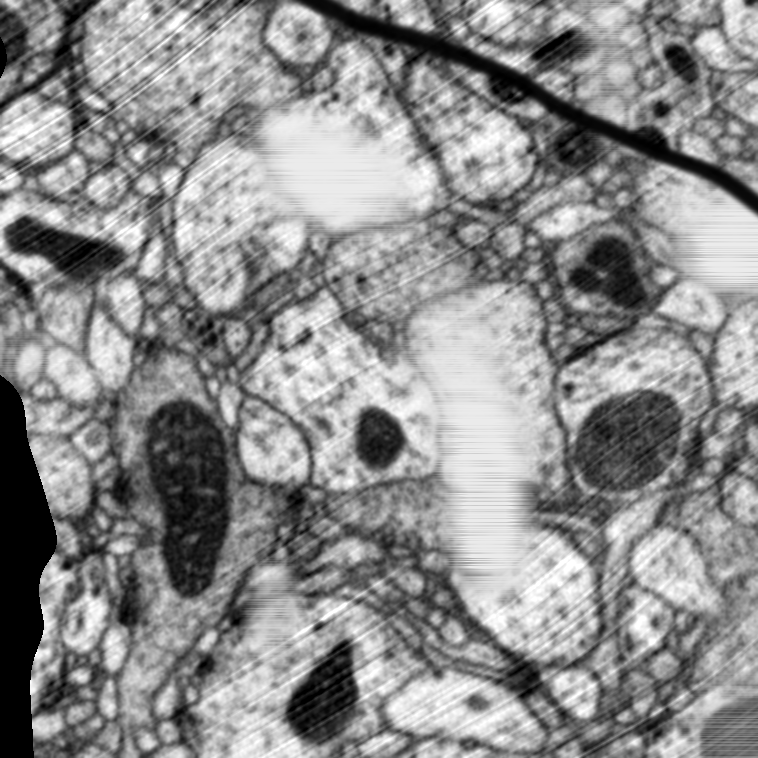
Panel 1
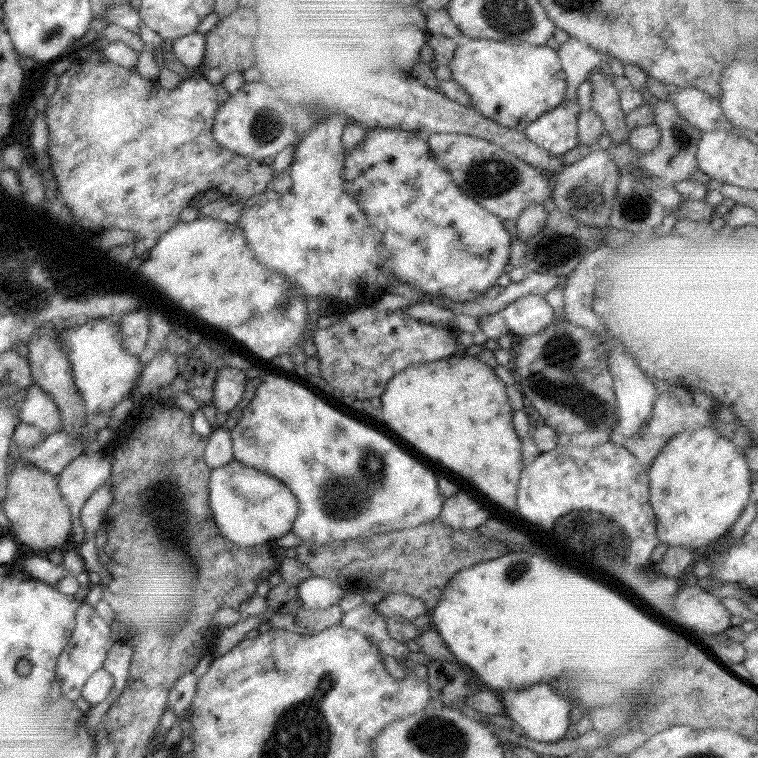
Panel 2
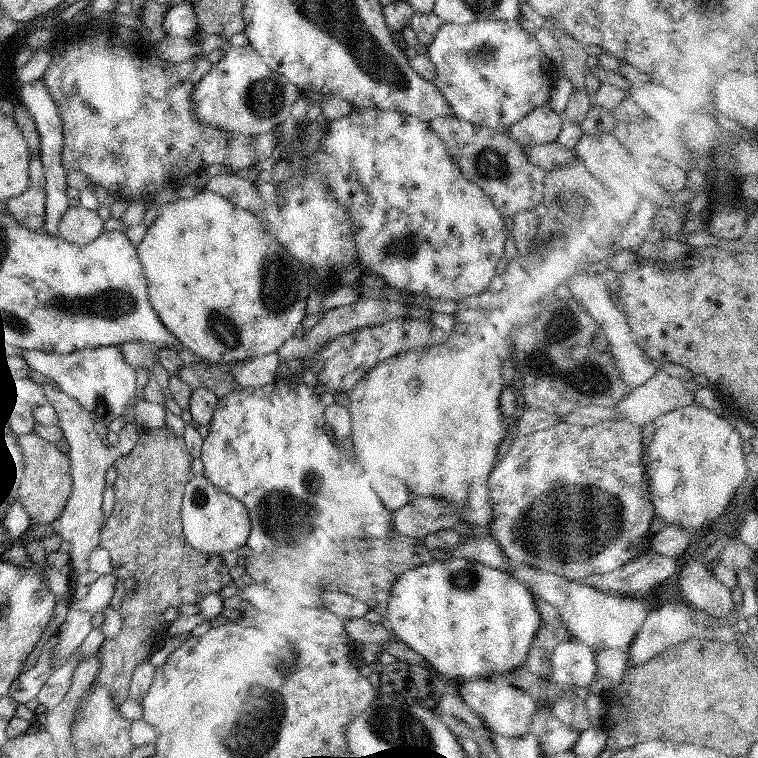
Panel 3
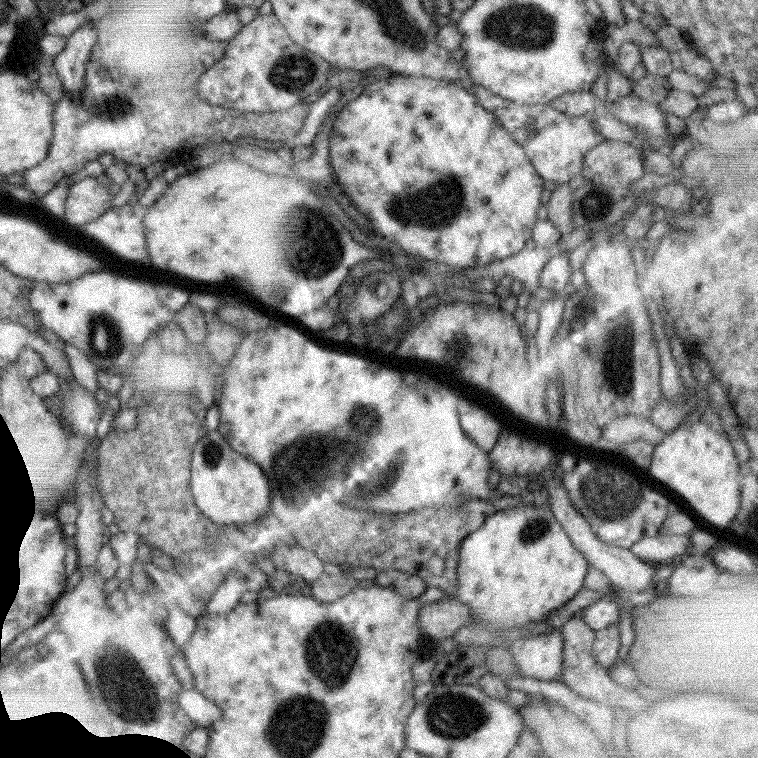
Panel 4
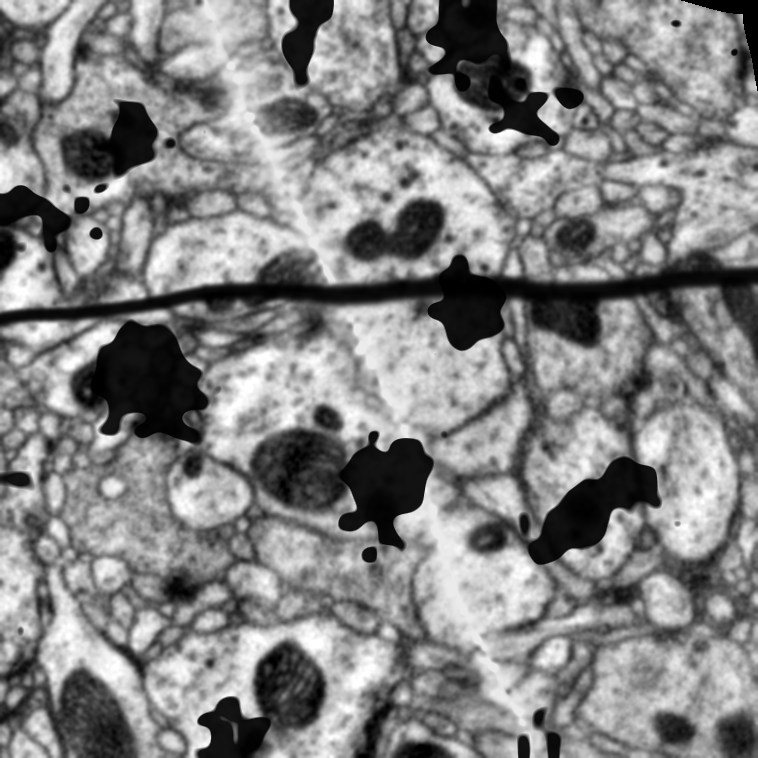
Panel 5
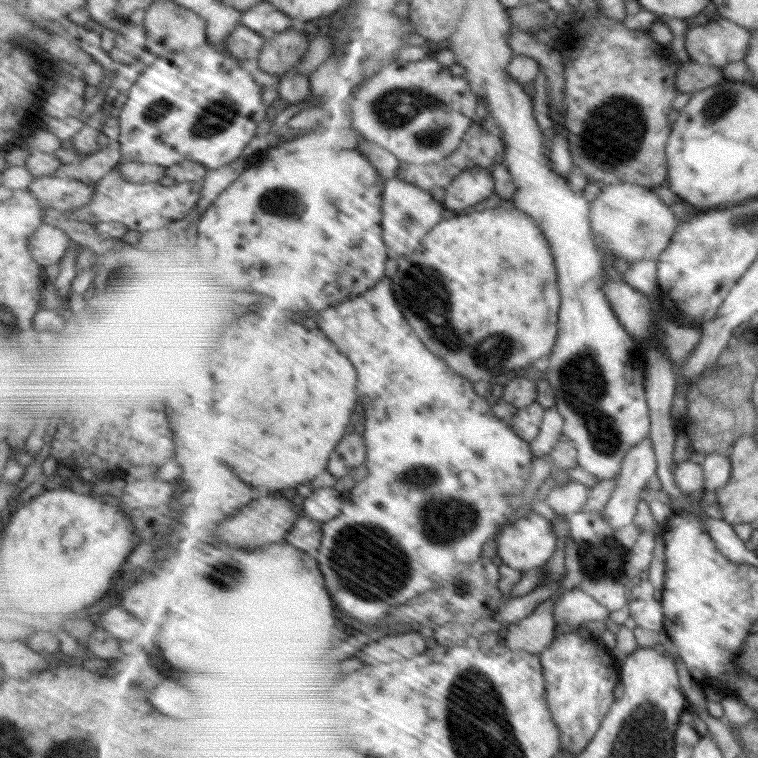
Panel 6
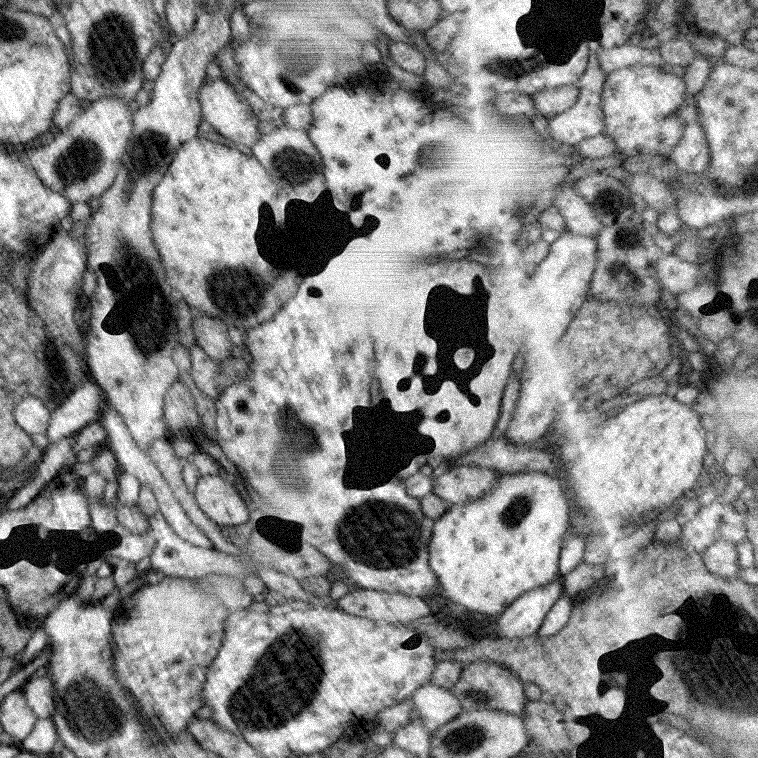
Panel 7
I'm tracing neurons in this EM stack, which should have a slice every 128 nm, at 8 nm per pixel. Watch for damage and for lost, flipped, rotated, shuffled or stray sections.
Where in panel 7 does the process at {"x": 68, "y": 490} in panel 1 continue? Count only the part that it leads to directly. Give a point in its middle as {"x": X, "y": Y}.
{"x": 4, "y": 443}

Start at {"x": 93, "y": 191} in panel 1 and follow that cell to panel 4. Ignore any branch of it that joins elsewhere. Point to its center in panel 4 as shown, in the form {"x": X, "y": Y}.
{"x": 85, "y": 200}

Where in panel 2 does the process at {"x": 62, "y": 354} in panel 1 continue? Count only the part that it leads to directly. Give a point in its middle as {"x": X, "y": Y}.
{"x": 38, "y": 410}

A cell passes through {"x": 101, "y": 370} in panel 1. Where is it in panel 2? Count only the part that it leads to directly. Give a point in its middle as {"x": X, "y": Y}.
{"x": 96, "y": 354}

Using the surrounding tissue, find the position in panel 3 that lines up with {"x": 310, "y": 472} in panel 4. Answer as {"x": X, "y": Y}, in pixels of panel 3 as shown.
{"x": 278, "y": 513}

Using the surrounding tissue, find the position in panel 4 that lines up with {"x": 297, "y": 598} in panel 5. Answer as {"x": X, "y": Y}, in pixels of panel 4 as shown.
{"x": 338, "y": 575}

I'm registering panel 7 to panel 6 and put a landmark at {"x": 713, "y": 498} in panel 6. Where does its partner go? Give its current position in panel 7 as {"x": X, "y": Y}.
{"x": 36, "y": 438}

